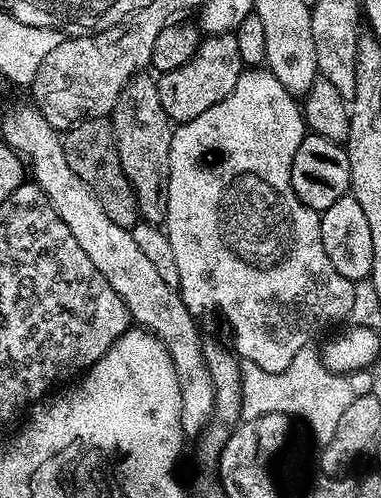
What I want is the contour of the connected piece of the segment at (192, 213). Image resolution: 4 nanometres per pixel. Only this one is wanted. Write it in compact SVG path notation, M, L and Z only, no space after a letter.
M267 69L242 70L239 81L235 81L235 89L219 101L219 105L211 105L207 113L199 113L186 123L178 123L173 128L171 137L171 157L169 158L169 185L165 189L165 214L163 230L171 241L171 249L175 252L175 263L179 265L179 290L183 305L195 317L202 317L208 311L222 311L225 323L233 334L231 347L246 364L263 369L267 373L283 373L291 361L295 361L295 353L299 349L310 346L320 331L328 329L332 323L346 322L351 313L351 305L355 305L354 280L343 277L331 265L327 253L323 249L323 233L321 232L321 216L312 211L299 197L291 181L291 161L295 161L295 149L304 141L307 134L307 124L303 107L286 87L281 84Z

